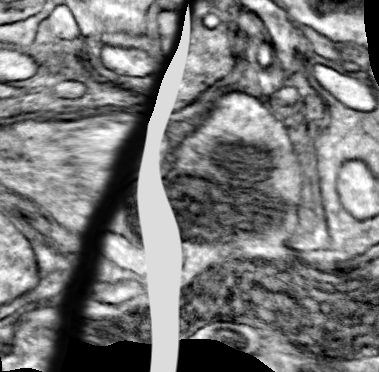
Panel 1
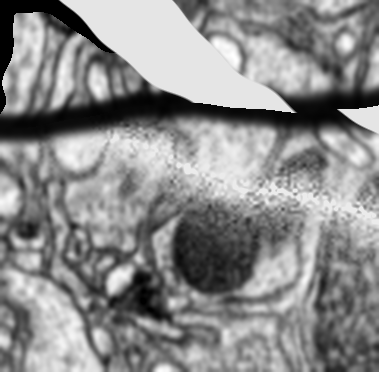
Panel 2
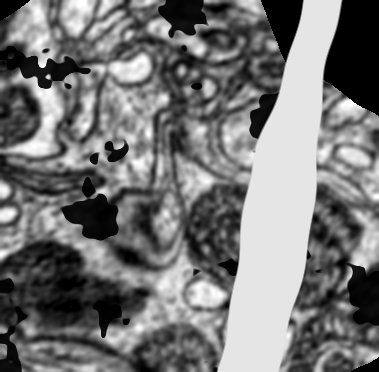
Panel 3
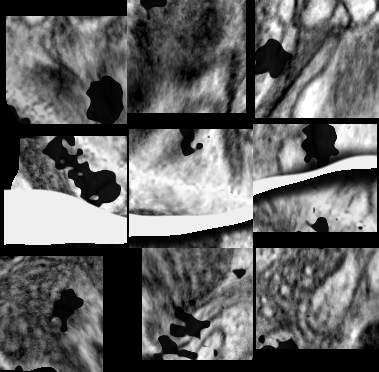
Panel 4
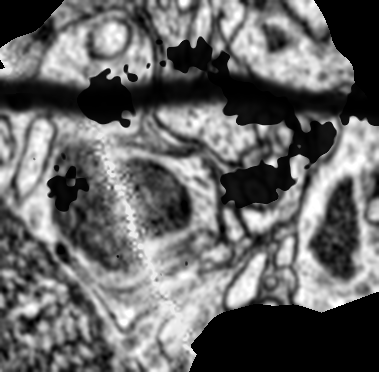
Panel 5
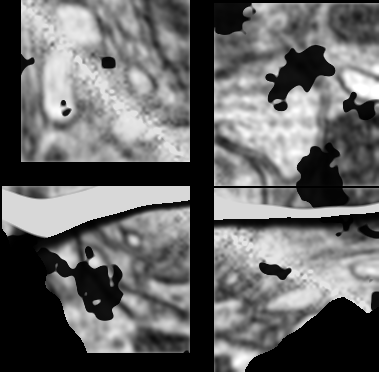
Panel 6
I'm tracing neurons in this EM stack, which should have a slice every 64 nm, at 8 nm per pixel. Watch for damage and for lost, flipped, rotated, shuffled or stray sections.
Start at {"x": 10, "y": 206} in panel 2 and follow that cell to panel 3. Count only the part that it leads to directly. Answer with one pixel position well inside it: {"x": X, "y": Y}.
{"x": 77, "y": 8}

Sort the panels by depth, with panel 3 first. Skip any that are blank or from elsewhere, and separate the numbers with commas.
3, 4, 6, 1, 5, 2

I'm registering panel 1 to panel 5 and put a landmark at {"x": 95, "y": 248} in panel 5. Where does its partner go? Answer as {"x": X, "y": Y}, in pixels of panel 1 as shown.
{"x": 244, "y": 222}

